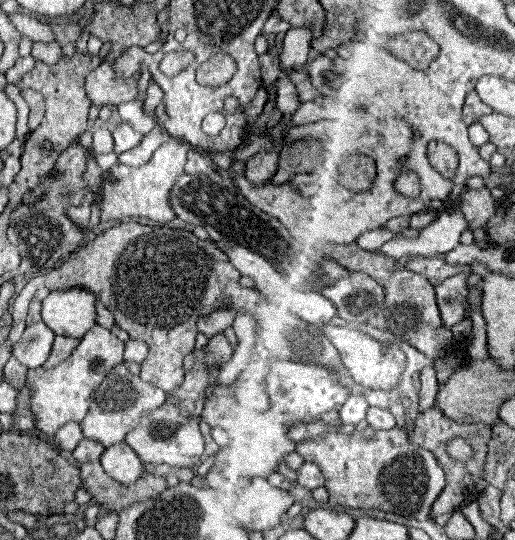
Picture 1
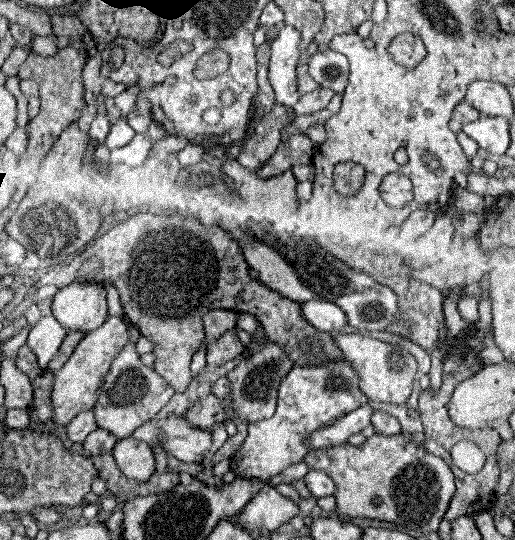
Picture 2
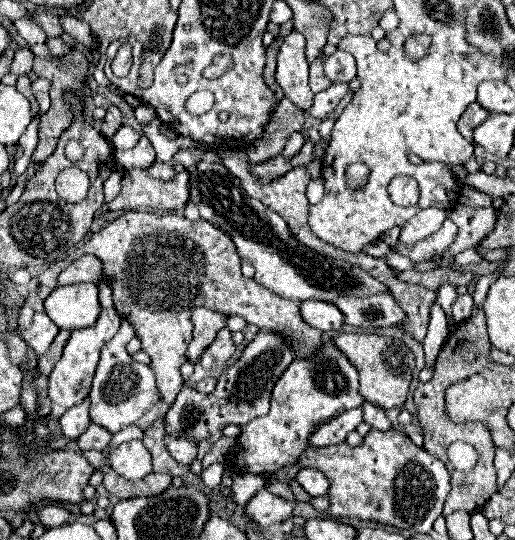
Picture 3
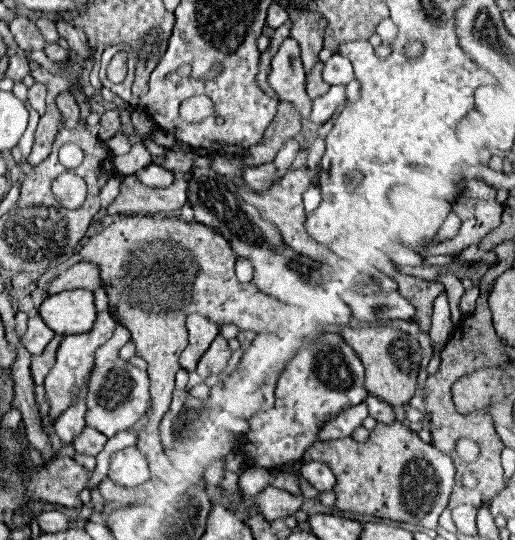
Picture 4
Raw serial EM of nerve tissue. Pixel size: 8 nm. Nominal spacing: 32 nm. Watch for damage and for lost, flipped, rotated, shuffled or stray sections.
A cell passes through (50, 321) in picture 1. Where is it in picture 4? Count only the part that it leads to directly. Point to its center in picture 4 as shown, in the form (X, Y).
(70, 313)

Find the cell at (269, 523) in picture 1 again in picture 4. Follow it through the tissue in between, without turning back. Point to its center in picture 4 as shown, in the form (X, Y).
(274, 503)

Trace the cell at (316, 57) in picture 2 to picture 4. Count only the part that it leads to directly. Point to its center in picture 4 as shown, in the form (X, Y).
(338, 72)

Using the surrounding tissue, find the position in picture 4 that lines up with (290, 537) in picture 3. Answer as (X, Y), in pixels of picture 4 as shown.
(295, 531)

